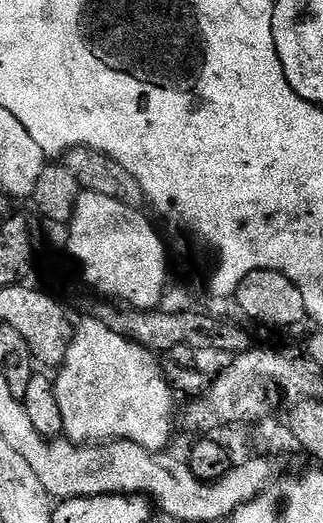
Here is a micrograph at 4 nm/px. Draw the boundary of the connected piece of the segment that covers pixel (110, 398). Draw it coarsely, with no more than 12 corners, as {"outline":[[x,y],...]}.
{"outline":[[87,317],[53,376],[75,444],[165,452],[159,356]]}

